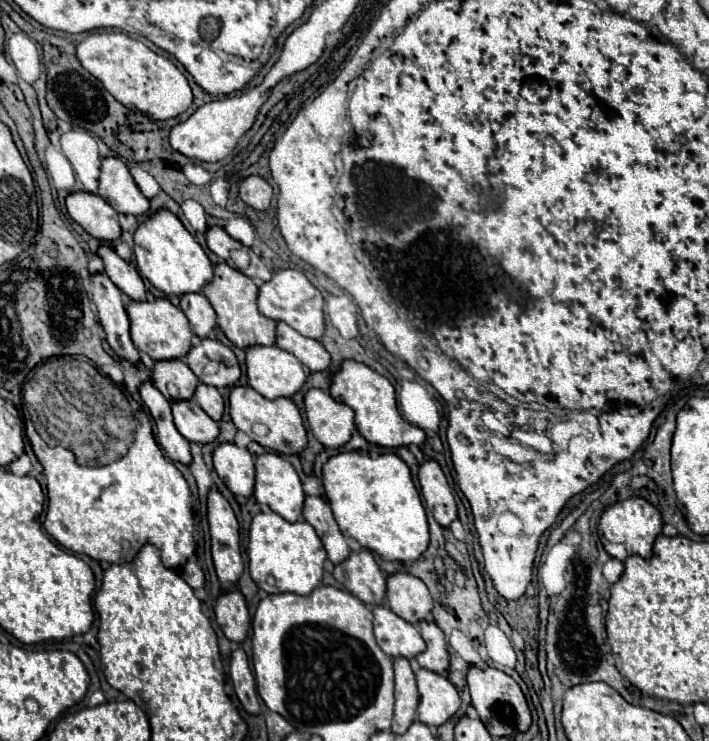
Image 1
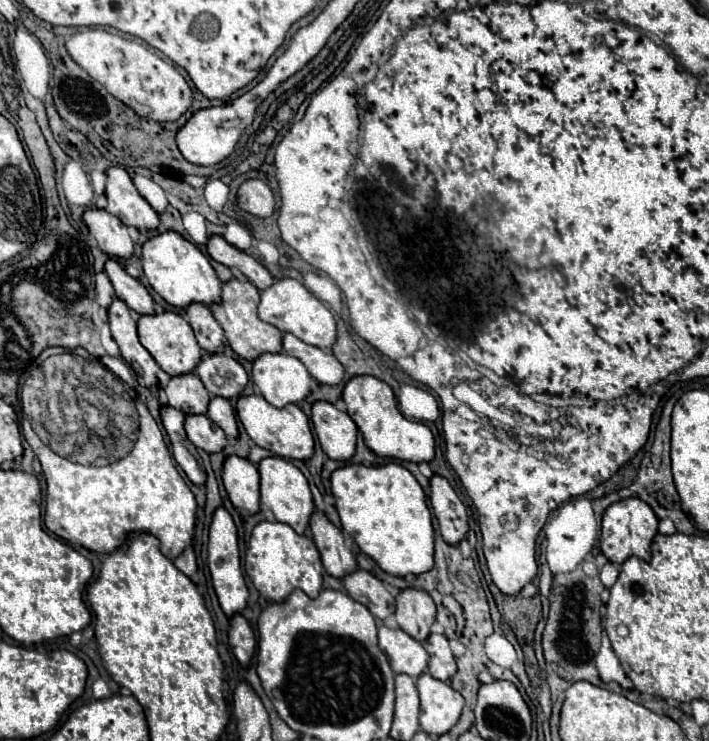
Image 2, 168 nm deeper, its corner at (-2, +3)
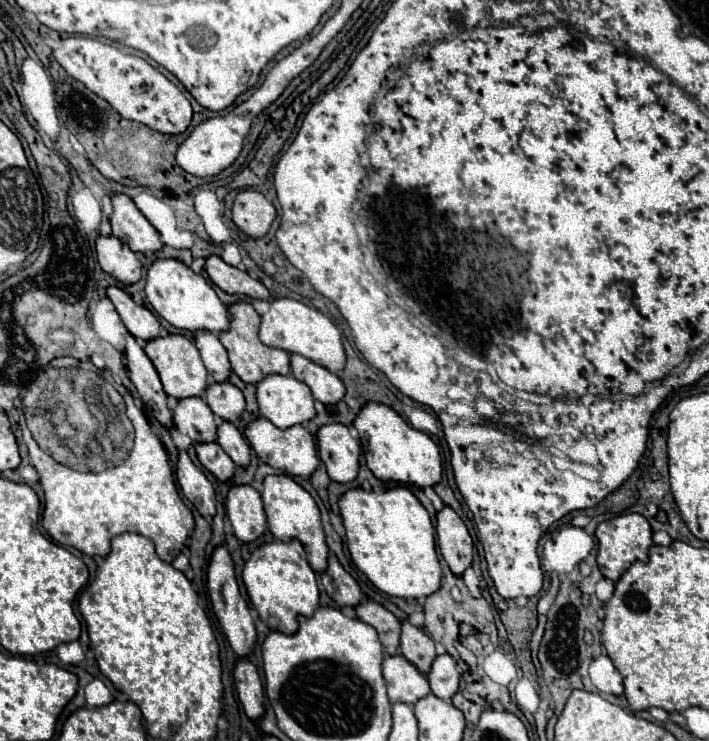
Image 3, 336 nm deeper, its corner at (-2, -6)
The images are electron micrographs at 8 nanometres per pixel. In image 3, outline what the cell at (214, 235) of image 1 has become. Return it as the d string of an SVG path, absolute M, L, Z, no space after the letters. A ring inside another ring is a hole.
M220 256L206 258L206 272L210 280L224 292L250 296L250 298L262 298L262 300L270 298L268 288L258 278L252 278L248 272L226 264Z

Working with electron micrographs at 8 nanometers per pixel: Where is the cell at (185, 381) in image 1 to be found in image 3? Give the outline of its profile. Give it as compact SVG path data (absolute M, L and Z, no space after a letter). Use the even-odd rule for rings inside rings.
M182 398L172 410L174 424L182 434L188 434L194 442L212 442L216 440L218 418L210 412L210 406L200 398Z

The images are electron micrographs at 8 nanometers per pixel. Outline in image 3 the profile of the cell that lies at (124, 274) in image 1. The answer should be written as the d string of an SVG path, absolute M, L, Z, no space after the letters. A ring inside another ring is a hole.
M110 286L106 290L106 294L112 300L112 304L116 306L124 326L128 328L128 332L132 336L142 338L142 340L152 340L160 334L158 318L146 306L138 306L130 298L130 294L126 294L120 286Z

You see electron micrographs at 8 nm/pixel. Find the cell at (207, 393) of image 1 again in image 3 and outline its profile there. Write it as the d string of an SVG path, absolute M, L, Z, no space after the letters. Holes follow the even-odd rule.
M222 420L216 434L218 434L216 442L234 460L234 464L236 466L248 466L248 462L250 462L250 446L248 446L246 438L242 436L242 432L232 422Z

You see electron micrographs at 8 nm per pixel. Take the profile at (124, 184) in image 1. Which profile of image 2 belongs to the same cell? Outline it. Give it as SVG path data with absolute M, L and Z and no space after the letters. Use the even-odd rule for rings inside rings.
M110 167L106 171L106 199L108 213L116 215L124 225L136 227L138 231L152 231L158 227L158 213L138 193L130 175L124 167Z

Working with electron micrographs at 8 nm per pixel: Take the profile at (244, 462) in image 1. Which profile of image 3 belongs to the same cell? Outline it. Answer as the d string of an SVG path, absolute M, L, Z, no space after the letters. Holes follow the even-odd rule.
M250 484L230 486L226 498L226 514L240 542L256 540L266 528L266 514L262 508L260 492Z

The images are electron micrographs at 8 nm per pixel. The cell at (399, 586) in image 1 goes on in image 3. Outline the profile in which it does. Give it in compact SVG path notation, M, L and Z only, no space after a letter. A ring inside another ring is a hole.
M408 620L402 622L402 634L400 634L400 654L406 656L420 672L428 672L430 664L436 656L434 652L434 640L424 628L412 626Z

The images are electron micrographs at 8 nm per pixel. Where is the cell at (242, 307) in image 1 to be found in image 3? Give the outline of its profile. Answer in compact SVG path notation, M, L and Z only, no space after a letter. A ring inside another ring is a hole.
M236 302L230 306L230 312L232 312L232 322L230 322L230 328L220 332L218 338L220 342L224 344L228 356L230 356L230 364L232 364L232 370L244 380L244 382L250 382L250 384L256 384L258 380L262 380L262 376L268 376L268 374L290 374L290 356L288 352L280 350L280 348L272 348L272 346L266 346L260 338L258 338L258 326L260 326L260 316L258 312L252 308L252 304L248 302Z

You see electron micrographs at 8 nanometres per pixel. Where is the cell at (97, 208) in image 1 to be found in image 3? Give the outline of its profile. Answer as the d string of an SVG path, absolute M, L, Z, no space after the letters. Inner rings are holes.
M98 236L96 240L98 264L104 272L118 278L122 284L138 282L142 276L142 264L128 244L120 242L116 236Z

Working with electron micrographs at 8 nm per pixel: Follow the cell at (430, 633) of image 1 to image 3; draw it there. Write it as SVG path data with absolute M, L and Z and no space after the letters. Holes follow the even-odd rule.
M450 654L436 656L428 672L428 682L432 692L442 700L450 700L458 690L458 680L460 680L460 674L456 670L454 658Z

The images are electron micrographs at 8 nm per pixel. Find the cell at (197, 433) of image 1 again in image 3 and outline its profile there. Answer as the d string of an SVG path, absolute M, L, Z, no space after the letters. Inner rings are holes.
M196 442L196 456L200 460L200 464L210 470L218 480L230 480L236 464L232 462L232 458L218 446L218 442Z

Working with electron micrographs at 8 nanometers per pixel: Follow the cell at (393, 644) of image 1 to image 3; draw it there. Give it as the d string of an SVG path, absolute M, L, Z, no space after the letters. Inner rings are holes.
M386 654L382 660L382 672L392 702L402 700L406 704L414 704L430 692L430 684L426 676L402 654L396 656Z

